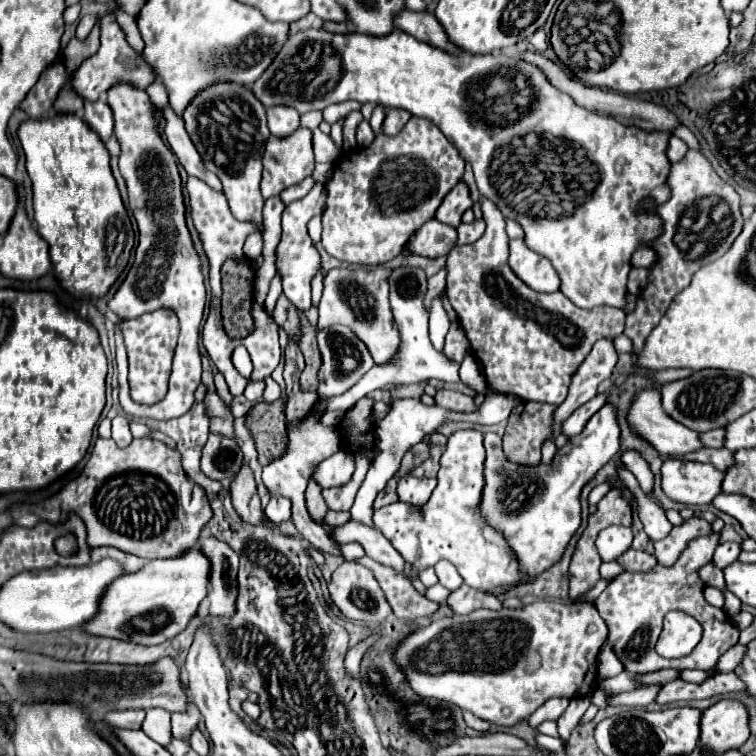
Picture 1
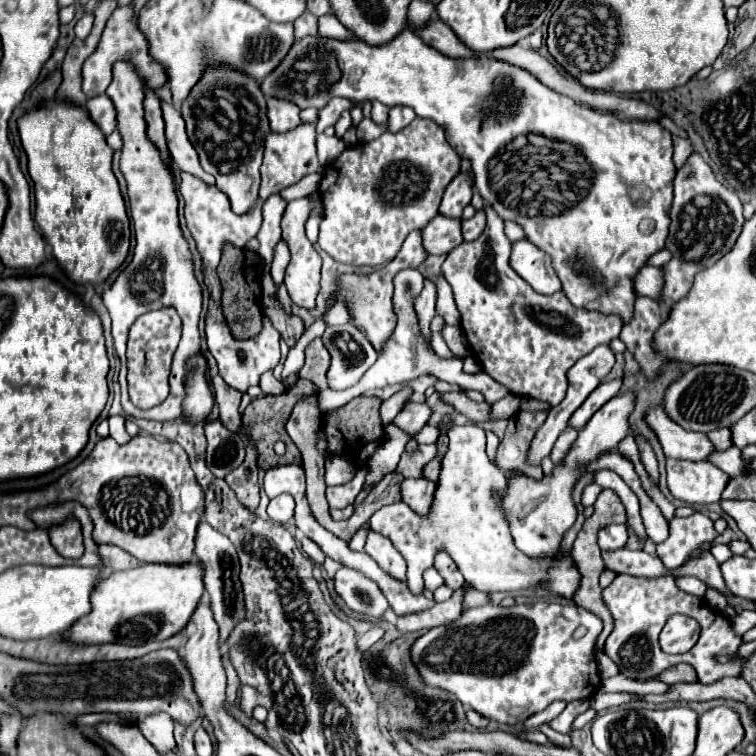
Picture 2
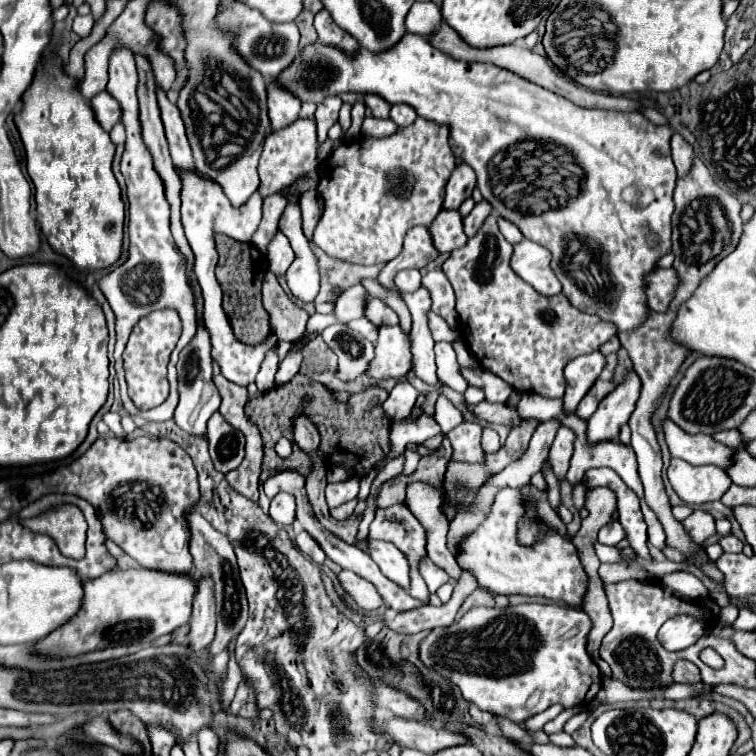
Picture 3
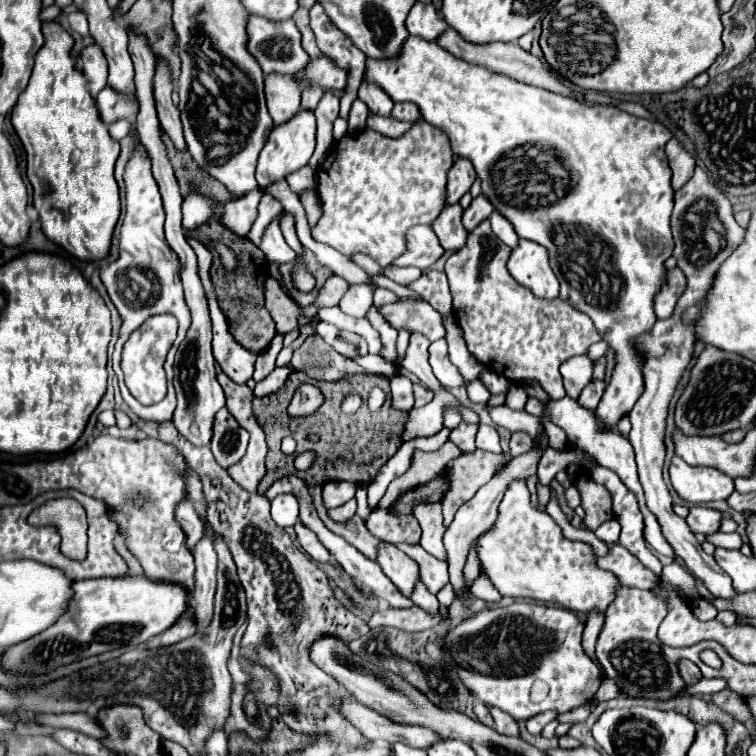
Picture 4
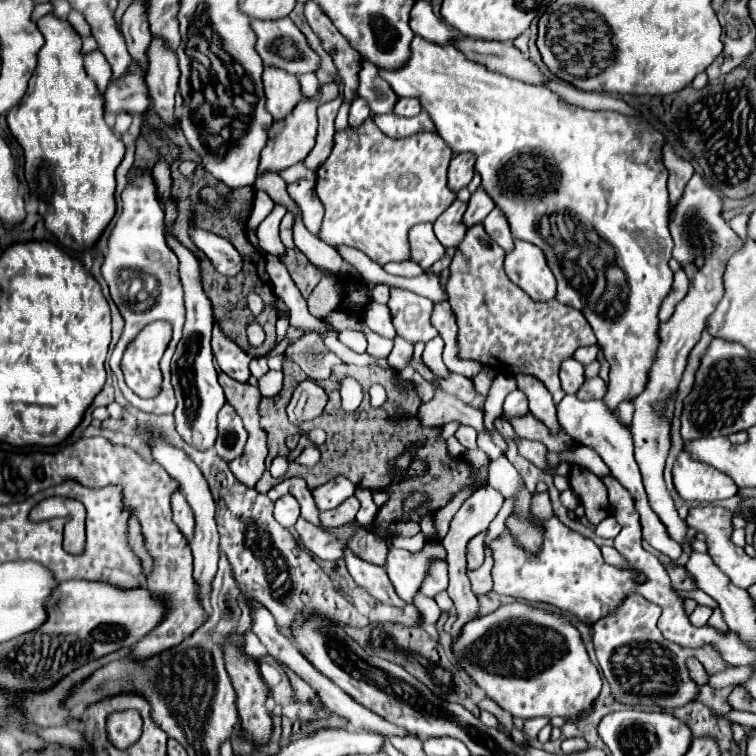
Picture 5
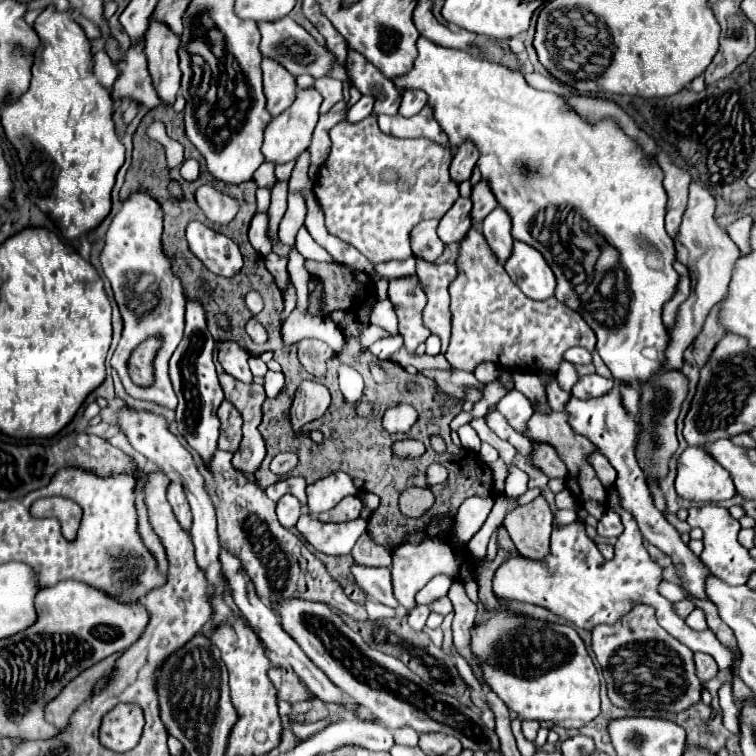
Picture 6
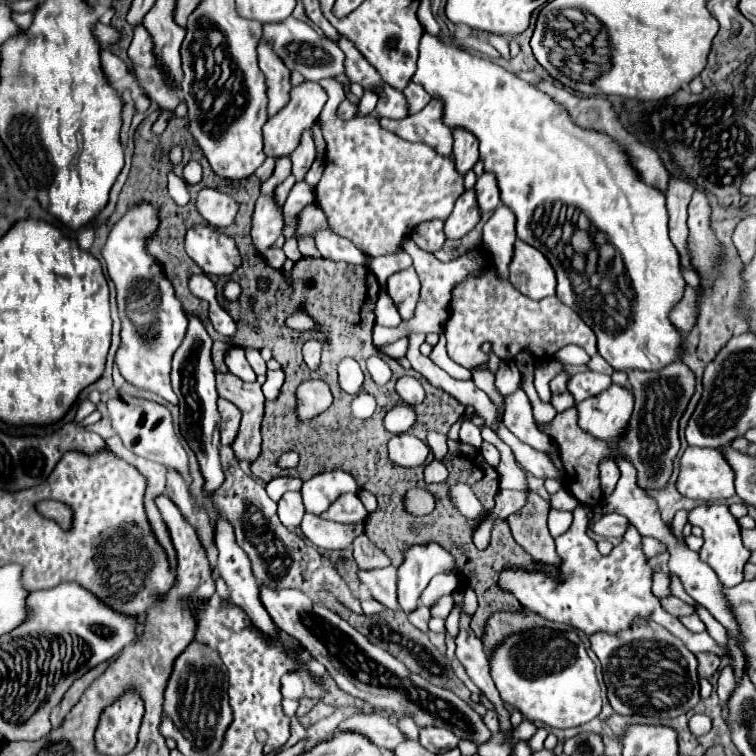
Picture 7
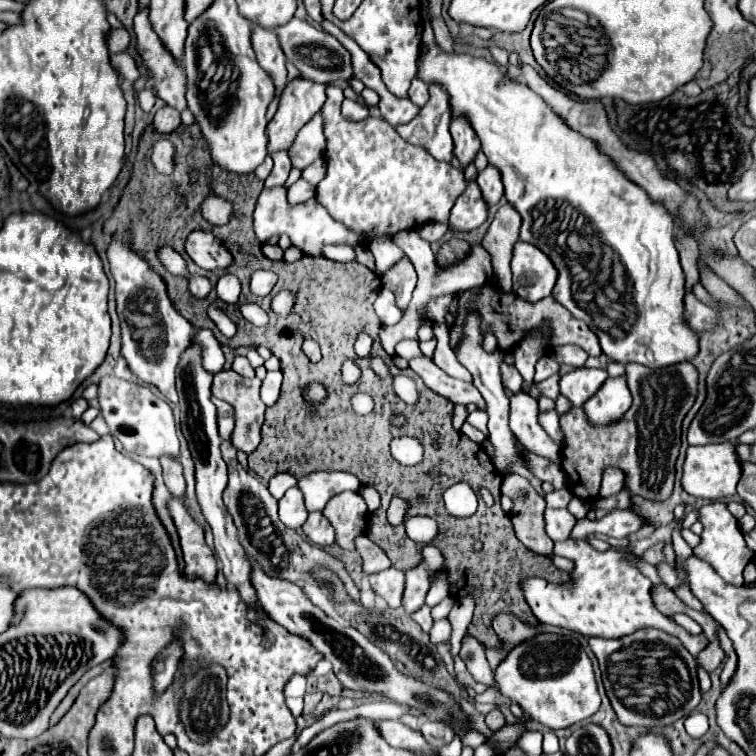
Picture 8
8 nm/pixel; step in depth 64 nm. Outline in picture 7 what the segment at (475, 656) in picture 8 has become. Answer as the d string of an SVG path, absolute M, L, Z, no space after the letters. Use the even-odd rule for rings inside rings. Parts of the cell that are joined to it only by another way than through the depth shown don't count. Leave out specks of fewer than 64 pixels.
M462 612L460 614L460 630L456 636L456 658L464 664L470 680L482 690L482 694L492 702L498 720L500 720L500 732L510 738L510 712L506 710L500 694L496 692L496 686L490 678L490 666L484 654L484 646L480 642L480 638L476 638L476 634L470 628L470 618L472 614Z

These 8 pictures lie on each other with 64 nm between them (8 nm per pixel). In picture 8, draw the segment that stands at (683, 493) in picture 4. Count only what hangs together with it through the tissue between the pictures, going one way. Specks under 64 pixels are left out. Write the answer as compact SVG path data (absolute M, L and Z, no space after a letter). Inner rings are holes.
M708 444L708 446L688 446L684 472L682 472L682 488L694 496L704 500L718 500L736 494L736 484L740 480L740 460L734 452L734 444Z

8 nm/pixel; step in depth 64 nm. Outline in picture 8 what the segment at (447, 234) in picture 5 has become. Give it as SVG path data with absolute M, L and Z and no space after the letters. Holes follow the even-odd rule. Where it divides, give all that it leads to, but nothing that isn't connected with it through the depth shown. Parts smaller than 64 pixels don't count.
M470 182L468 188L458 196L452 212L450 212L450 232L464 234L478 228L488 218L488 204L482 200L482 192L476 182Z

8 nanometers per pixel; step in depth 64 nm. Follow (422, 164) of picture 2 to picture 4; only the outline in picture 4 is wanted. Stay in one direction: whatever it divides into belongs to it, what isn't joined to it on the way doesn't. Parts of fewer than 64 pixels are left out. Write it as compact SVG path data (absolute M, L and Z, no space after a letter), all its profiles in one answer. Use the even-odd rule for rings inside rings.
M422 118L412 126L412 130L398 138L388 138L374 130L364 130L358 136L346 134L334 144L332 154L316 170L318 194L324 212L312 228L314 240L332 246L348 258L360 252L376 260L380 266L392 264L392 260L396 260L396 256L400 256L406 248L404 236L408 228L416 224L432 224L442 212L446 202L446 174L452 164L454 156L448 136Z

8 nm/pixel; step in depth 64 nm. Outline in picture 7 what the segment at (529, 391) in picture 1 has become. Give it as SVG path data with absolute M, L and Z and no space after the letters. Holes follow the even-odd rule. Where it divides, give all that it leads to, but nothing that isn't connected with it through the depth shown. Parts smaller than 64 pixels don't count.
M492 266L480 270L480 276L470 276L468 280L456 284L452 290L446 340L448 356L466 370L472 370L486 360L486 354L482 352L484 342L490 342L492 354L504 362L514 360L520 352L528 352L536 362L550 360L560 348L568 344L582 346L590 356L596 354L594 332L572 308L564 306L556 296L544 300L528 300L516 292L516 288L512 288L512 284ZM562 392L562 394L552 394L550 404L556 408L556 412L564 412L574 406L574 400L572 400L570 392Z

